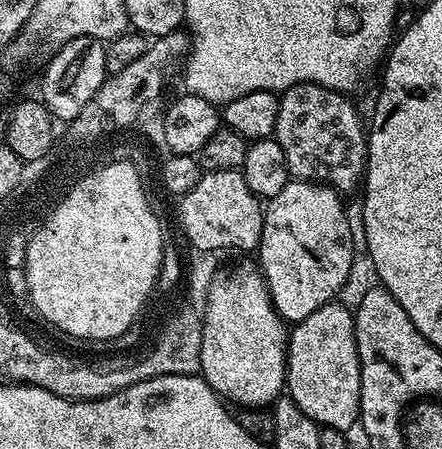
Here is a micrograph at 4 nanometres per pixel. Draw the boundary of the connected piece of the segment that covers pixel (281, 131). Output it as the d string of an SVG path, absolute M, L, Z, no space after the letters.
M298 83L286 88L279 95L277 125L274 138L285 149L287 170L294 178L307 179L310 183L326 183L340 193L348 193L362 184L367 169L367 137L365 123L359 120L359 111L350 103L348 96L331 87L322 87L312 83Z

